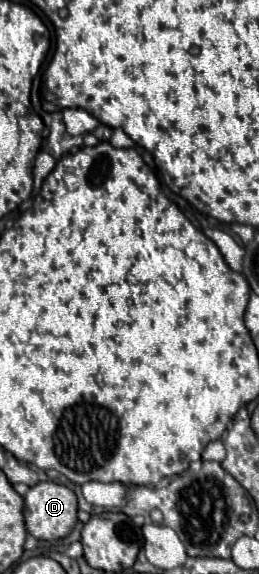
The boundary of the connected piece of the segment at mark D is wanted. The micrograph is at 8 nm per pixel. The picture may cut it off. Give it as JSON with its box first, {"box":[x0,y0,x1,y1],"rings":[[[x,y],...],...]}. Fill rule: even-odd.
{"box":[24,482,76,540],"rings":[[[38,482],[24,496],[26,530],[38,540],[64,538],[76,524],[76,494],[62,484]]]}

